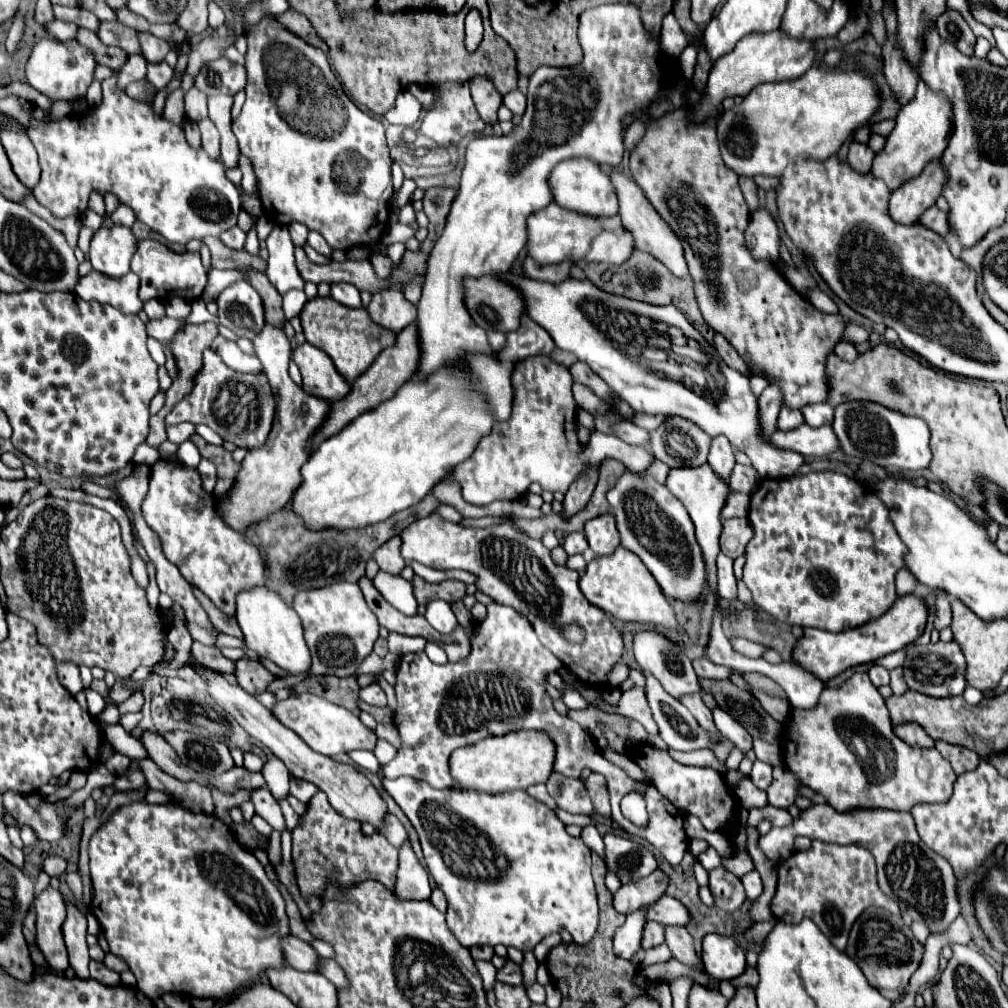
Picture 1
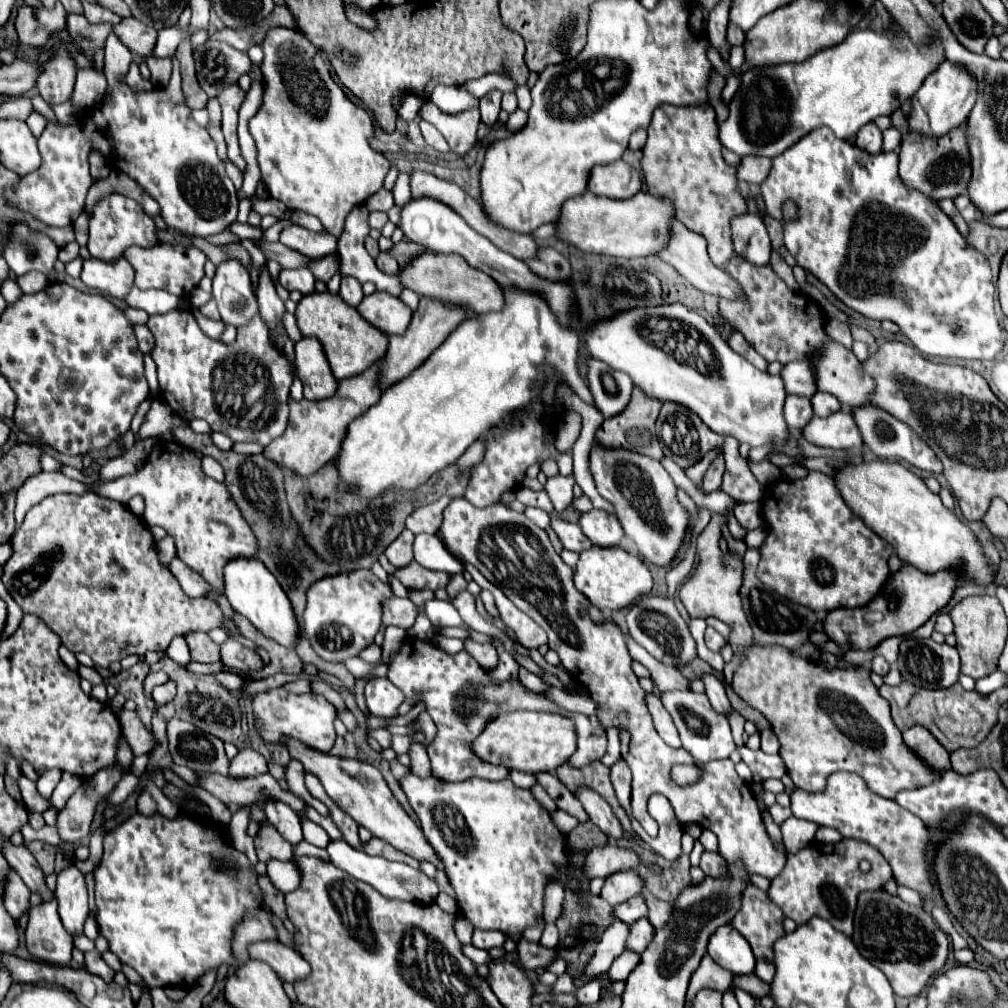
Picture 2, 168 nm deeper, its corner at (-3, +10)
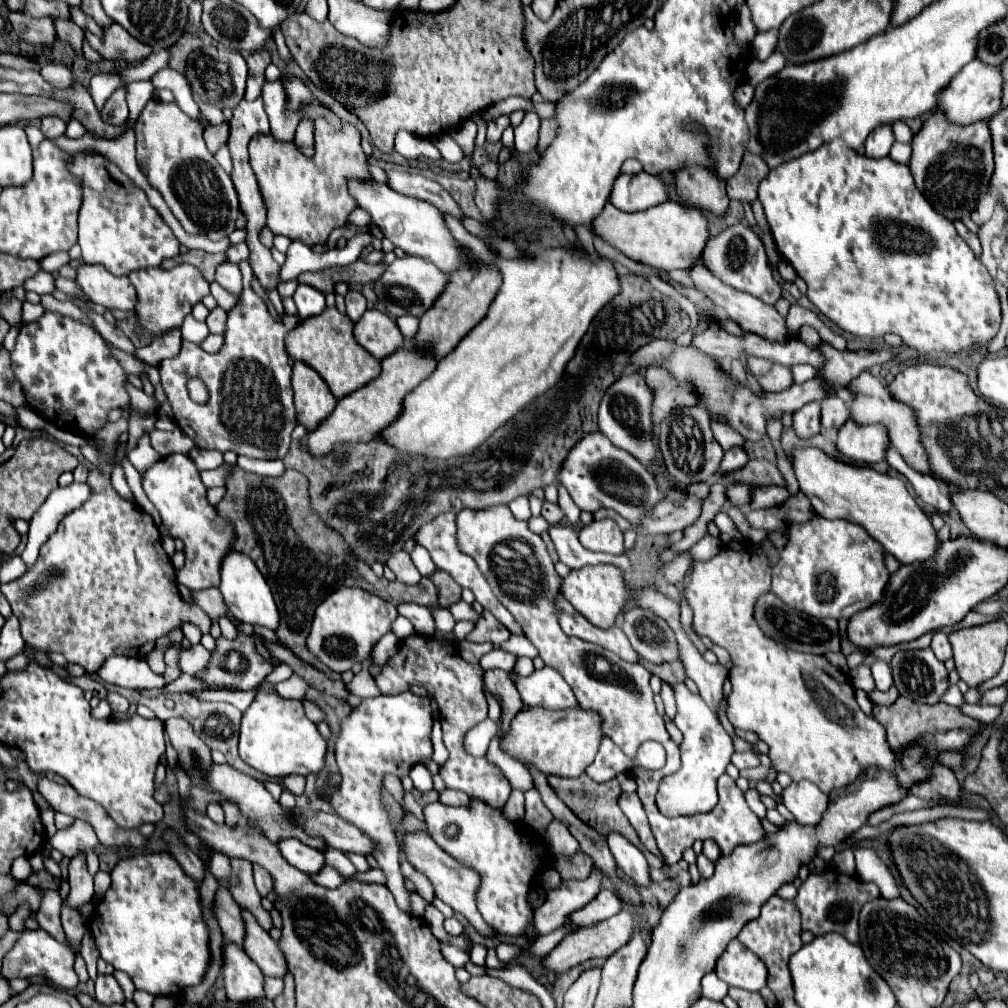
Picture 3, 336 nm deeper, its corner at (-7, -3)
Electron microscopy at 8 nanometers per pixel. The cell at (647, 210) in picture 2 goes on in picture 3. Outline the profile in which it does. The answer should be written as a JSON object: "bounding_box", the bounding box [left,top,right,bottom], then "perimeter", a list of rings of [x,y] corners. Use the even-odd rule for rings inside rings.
{"bounding_box":[593,200,709,270],"perimeter":[[[667,200],[643,212],[623,212],[613,204],[607,204],[599,216],[593,220],[593,232],[603,238],[609,246],[617,248],[627,258],[653,266],[657,270],[689,270],[701,256],[709,226],[707,218],[699,210],[681,206],[679,202]]]}

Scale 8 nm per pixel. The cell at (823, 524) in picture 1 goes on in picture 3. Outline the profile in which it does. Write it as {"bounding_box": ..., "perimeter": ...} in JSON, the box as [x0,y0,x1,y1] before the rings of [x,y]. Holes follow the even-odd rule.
{"bounding_box":[771,514,889,620],"perimeter":[[[817,514],[803,524],[789,524],[789,540],[781,552],[779,562],[773,568],[771,592],[797,612],[805,612],[815,618],[849,620],[853,614],[877,604],[883,596],[887,582],[889,572],[885,568],[885,552],[877,540],[873,540],[857,524],[851,524],[847,520],[827,520],[821,514]]]}

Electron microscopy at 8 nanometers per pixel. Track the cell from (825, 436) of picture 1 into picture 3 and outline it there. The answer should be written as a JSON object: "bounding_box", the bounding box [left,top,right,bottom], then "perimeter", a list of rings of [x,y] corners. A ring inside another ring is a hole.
{"bounding_box":[837,418,889,464],"perimeter":[[[851,418],[841,426],[837,436],[837,450],[857,464],[881,462],[887,444],[889,440],[883,424],[857,426]]]}

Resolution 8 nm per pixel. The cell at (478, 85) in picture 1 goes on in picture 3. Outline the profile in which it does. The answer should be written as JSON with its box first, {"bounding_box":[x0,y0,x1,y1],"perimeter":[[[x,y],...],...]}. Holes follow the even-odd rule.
{"bounding_box":[487,116,509,142],"perimeter":[[[499,116],[495,120],[487,122],[487,142],[499,142],[503,130],[509,126],[509,116]]]}

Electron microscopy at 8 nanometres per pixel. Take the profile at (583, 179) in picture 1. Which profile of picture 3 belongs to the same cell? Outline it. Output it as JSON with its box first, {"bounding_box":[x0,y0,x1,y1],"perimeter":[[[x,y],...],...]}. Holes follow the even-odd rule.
{"bounding_box":[609,172,665,212],"perimeter":[[[639,172],[637,176],[619,174],[613,182],[609,202],[615,204],[615,208],[623,208],[623,212],[639,212],[661,204],[665,198],[665,184],[657,176]]]}

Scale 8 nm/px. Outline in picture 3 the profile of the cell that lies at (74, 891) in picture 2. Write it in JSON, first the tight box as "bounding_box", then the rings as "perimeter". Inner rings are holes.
{"bounding_box":[65,854,93,910],"perimeter":[[[85,854],[71,858],[69,864],[69,894],[65,896],[65,906],[71,910],[81,910],[93,898],[93,876],[87,872]]]}

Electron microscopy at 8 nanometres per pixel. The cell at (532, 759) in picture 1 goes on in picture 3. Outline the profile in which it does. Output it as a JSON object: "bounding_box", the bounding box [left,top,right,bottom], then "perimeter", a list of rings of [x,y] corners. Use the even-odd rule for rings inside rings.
{"bounding_box":[501,708,601,778],"perimeter":[[[525,708],[521,710],[509,726],[509,732],[503,734],[501,740],[501,750],[507,752],[511,758],[519,760],[525,766],[533,766],[539,772],[547,776],[561,776],[561,778],[575,778],[585,772],[585,768],[591,764],[595,758],[595,752],[599,748],[601,740],[599,732],[599,716],[595,712],[587,712],[583,708],[573,708],[573,710],[547,710],[547,708]]]}

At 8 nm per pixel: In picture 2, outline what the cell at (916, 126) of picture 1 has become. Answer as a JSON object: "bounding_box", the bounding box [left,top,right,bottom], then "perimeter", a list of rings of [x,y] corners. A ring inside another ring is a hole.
{"bounding_box":[909,61,979,137],"perimeter":[[[943,61],[937,71],[933,71],[919,91],[913,95],[913,111],[909,115],[909,129],[919,131],[927,137],[941,137],[947,131],[951,131],[957,125],[963,125],[967,115],[971,113],[971,107],[975,105],[975,99],[979,95],[977,79],[967,71],[967,67],[951,61]]]}

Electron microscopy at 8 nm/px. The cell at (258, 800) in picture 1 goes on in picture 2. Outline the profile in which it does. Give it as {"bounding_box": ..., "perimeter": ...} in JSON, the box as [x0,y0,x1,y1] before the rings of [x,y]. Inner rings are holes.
{"bounding_box":[265,801,303,845],"perimeter":[[[267,801],[265,803],[265,815],[269,819],[269,823],[293,845],[303,841],[303,831],[301,831],[301,819],[295,815],[295,811],[291,811],[291,807],[287,807],[285,803],[279,801]]]}

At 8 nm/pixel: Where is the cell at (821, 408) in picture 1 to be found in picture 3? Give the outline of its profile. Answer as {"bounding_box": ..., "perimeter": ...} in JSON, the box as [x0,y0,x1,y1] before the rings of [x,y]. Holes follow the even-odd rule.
{"bounding_box":[821,396,849,428],"perimeter":[[[831,396],[821,402],[821,426],[823,428],[841,428],[849,420],[849,408],[841,398]]]}

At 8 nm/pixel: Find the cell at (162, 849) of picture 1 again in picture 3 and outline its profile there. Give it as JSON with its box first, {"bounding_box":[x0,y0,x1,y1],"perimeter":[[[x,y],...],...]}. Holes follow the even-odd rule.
{"bounding_box":[91,852,211,996],"perimeter":[[[143,852],[119,860],[111,870],[111,888],[91,918],[91,932],[101,958],[113,964],[115,970],[127,972],[137,990],[153,996],[175,996],[187,986],[197,986],[211,962],[209,926],[201,914],[199,884],[185,874],[175,856],[169,852]]]}

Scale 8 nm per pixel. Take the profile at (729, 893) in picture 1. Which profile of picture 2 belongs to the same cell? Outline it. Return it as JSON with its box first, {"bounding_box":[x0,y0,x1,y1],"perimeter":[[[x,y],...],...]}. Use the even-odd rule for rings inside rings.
{"bounding_box":[699,851,727,877],"perimeter":[[[703,851],[699,867],[701,867],[703,873],[709,875],[709,877],[721,877],[721,875],[727,873],[727,863],[725,863],[725,859],[723,859],[719,853]]]}

